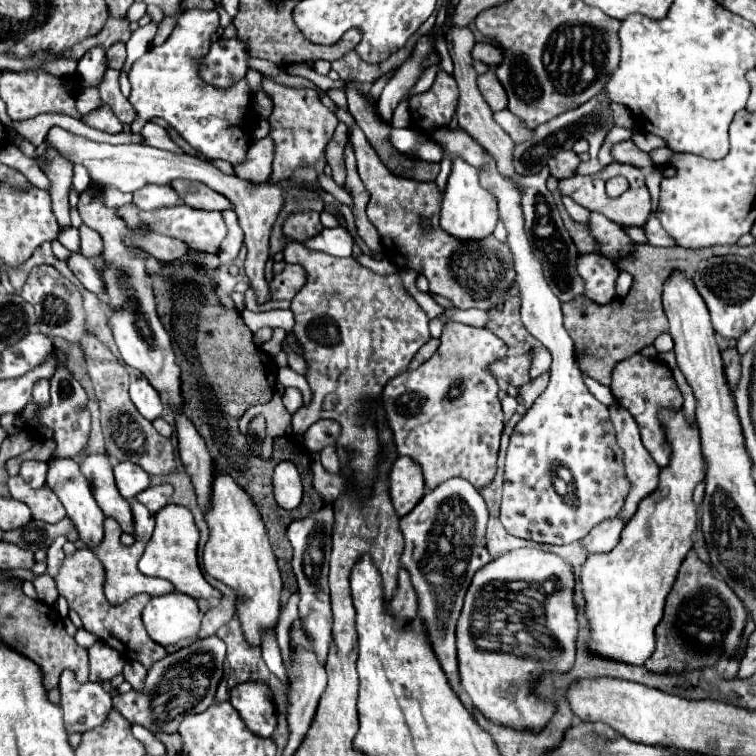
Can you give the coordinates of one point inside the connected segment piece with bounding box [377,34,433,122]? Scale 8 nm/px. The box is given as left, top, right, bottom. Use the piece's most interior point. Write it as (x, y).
(403, 80)

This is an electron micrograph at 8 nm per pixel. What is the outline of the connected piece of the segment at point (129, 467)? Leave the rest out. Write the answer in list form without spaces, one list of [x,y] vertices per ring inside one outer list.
[[[119,462],[115,466],[115,482],[121,496],[127,500],[133,500],[141,490],[149,488],[151,484],[149,474],[145,474],[145,470],[141,470],[141,466],[133,462]]]

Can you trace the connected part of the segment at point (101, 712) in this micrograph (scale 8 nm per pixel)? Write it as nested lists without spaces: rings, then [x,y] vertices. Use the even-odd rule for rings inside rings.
[[[65,670],[65,674],[61,674],[59,692],[59,706],[63,708],[67,734],[83,734],[91,728],[101,726],[109,710],[113,708],[111,696],[101,682],[87,682],[81,686],[71,670]]]

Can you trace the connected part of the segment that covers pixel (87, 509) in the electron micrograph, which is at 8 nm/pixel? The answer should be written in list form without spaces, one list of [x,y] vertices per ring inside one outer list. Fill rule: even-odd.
[[[49,458],[47,464],[49,464],[47,486],[51,490],[55,490],[57,498],[65,506],[67,518],[73,522],[73,526],[79,534],[79,540],[87,546],[99,546],[101,538],[103,538],[103,520],[105,520],[105,516],[103,516],[101,508],[97,506],[97,502],[93,498],[93,492],[91,492],[91,486],[83,478],[83,474],[79,470],[79,464],[75,460],[69,460],[69,458]]]

